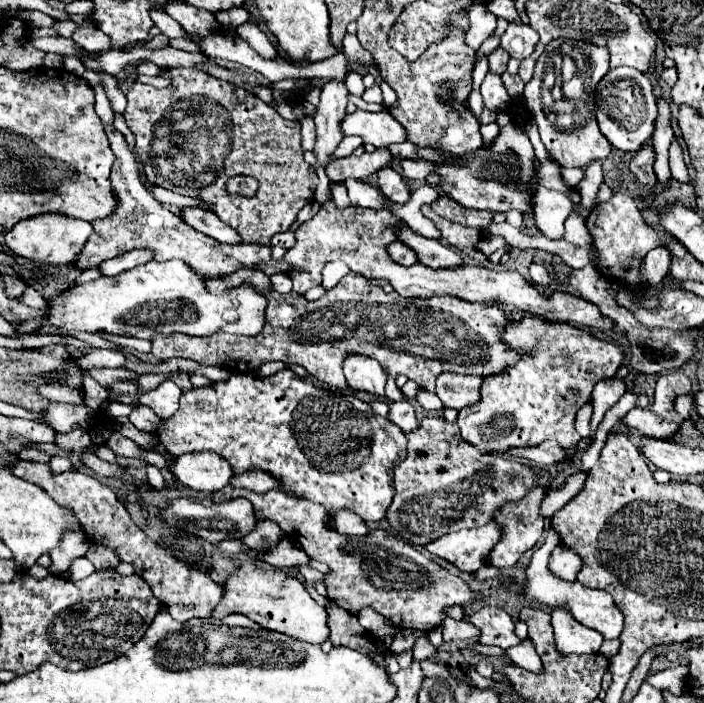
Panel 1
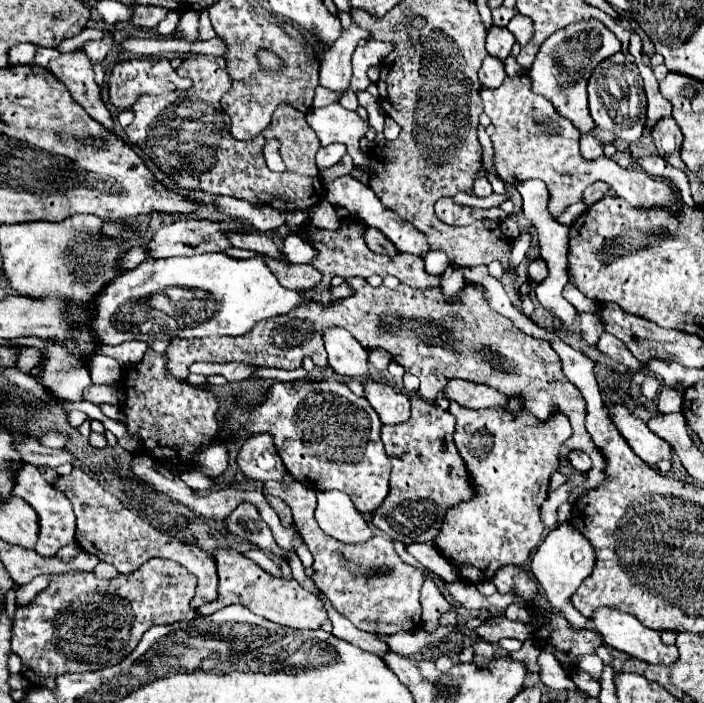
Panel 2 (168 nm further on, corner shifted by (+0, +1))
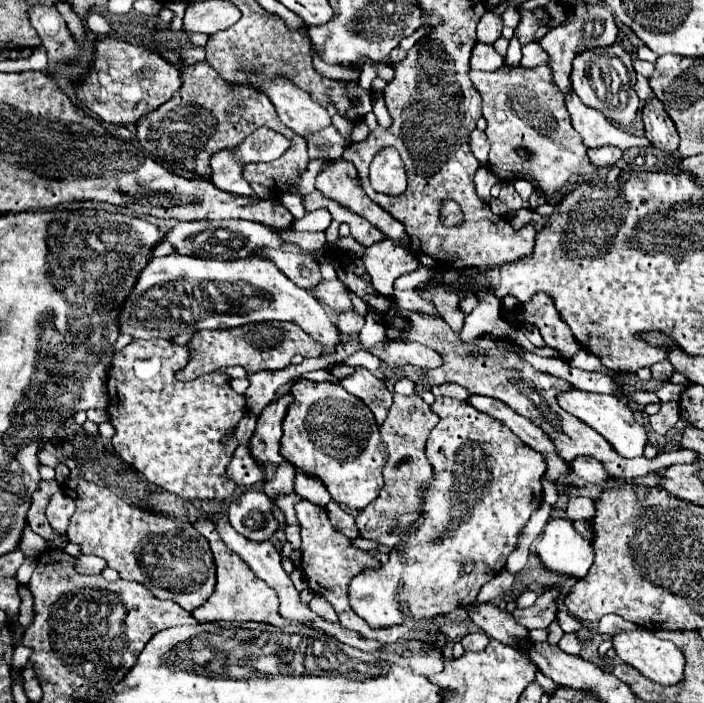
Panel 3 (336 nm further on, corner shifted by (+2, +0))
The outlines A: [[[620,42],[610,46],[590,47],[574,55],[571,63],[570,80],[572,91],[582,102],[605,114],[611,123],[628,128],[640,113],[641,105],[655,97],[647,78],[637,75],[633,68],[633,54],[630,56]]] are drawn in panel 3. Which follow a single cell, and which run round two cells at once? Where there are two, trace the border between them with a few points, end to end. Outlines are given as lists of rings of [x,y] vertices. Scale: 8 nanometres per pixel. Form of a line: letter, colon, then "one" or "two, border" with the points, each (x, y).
A: two, border (637, 75), (634, 88), (641, 104)

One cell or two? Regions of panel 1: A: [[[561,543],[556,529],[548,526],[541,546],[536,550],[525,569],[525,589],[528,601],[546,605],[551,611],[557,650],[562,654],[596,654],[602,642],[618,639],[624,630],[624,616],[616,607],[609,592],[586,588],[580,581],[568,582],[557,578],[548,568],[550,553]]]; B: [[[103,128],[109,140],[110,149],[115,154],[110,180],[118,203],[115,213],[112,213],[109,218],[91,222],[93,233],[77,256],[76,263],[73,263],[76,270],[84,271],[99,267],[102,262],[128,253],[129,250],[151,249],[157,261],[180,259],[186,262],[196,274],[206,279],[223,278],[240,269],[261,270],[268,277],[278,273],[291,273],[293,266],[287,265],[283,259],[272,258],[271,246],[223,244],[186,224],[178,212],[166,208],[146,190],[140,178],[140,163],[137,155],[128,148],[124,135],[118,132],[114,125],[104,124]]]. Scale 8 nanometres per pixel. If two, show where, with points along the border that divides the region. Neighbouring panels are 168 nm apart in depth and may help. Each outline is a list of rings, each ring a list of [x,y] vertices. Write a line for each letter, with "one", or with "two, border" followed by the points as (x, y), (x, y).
A: two, border (550, 610), (556, 605), (564, 606), (574, 618), (584, 625), (595, 629), (605, 638)
B: one

